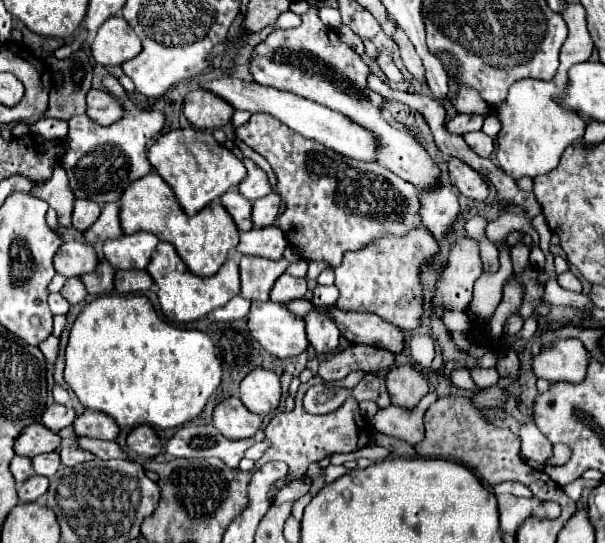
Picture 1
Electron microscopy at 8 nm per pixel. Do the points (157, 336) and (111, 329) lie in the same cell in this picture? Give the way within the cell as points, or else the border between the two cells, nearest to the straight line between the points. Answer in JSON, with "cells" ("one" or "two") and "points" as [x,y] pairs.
{"cells":"one","points":[[134,338]]}

